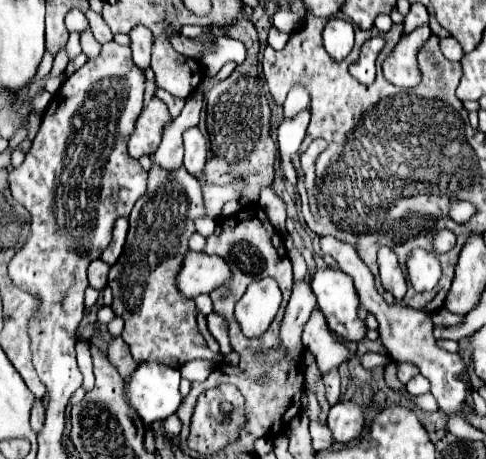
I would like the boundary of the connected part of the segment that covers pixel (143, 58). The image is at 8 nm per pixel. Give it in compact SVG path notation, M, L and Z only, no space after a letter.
M135 27L131 33L131 51L133 51L133 61L141 71L147 71L151 63L151 45L153 45L153 35L147 27Z

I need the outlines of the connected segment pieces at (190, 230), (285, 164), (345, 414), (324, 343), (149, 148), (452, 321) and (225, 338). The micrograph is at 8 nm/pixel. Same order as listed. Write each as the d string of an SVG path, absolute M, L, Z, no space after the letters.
M153 165L147 193L135 203L129 215L127 245L121 259L109 271L109 287L113 289L111 309L125 321L121 337L131 347L137 363L157 361L181 367L191 359L217 361L197 329L195 301L181 295L175 283L185 251L189 251L189 237L195 233L195 219L203 215L201 183L185 167L169 173Z
M303 111L297 115L293 121L283 121L279 131L277 131L277 141L279 141L279 155L281 155L281 169L285 179L291 185L297 185L297 171L291 163L293 153L299 149L299 145L305 139L305 131L309 125L309 111Z
M339 401L337 405L331 407L327 425L337 443L349 443L349 441L357 439L365 429L363 409L353 401L347 401L347 403Z
M319 307L311 311L311 317L303 327L303 346L315 355L321 373L337 369L343 361L354 356L343 343L333 337Z
M153 97L137 119L137 129L129 139L129 155L133 159L153 155L161 143L161 135L167 123L171 123L171 115L165 103Z
M441 307L439 311L435 311L435 313L433 313L433 323L435 323L435 325L443 325L443 327L449 327L449 325L457 325L461 319L463 319L463 317L449 313L445 307Z
M213 312L209 314L209 331L217 339L217 343L221 345L221 353L229 355L233 351L229 345L229 323L221 315Z

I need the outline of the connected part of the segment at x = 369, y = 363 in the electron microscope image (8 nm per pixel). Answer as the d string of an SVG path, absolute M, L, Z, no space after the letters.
M366 353L360 357L360 362L362 363L365 369L373 369L374 367L384 366L389 363L391 358L388 356L383 356L379 353Z

